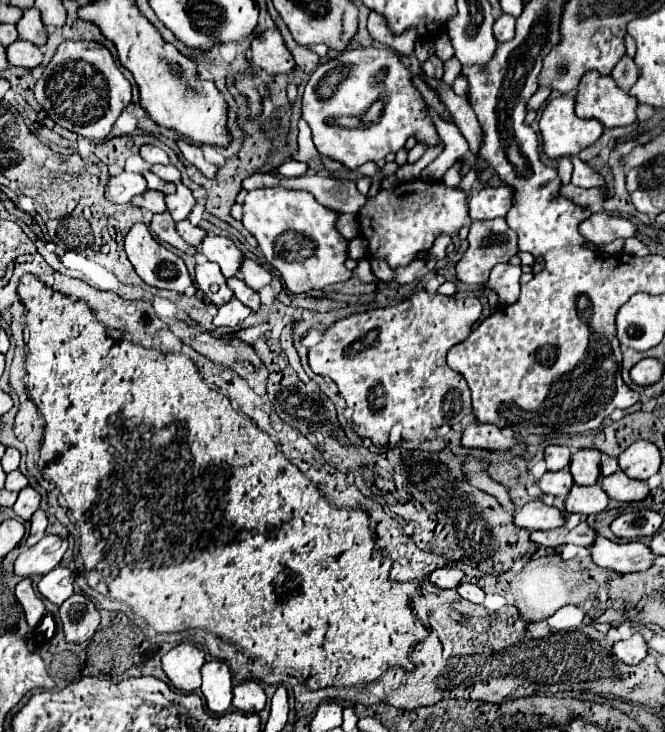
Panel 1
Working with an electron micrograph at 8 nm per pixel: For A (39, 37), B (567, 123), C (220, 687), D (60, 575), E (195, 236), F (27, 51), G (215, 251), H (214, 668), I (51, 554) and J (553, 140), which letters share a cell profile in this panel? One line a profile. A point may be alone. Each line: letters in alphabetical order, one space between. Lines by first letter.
A
B J
C H
D
E
F
G
I

